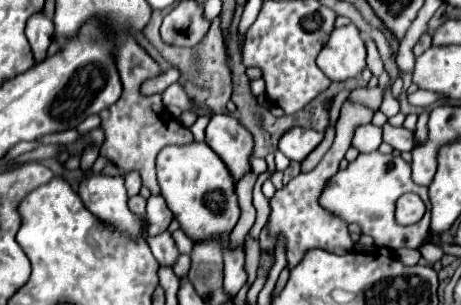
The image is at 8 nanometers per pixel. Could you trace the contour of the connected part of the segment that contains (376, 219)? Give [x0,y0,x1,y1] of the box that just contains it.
[320,151,430,251]

